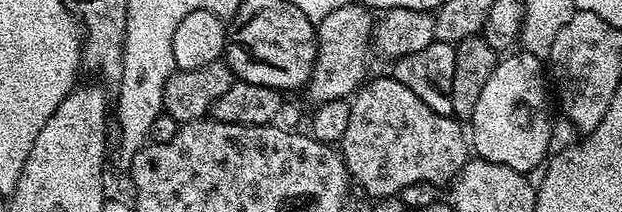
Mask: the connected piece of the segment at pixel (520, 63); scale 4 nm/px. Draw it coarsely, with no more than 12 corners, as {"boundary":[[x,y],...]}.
{"boundary":[[503,57],[470,121],[477,157],[528,174],[553,119],[541,57]]}

